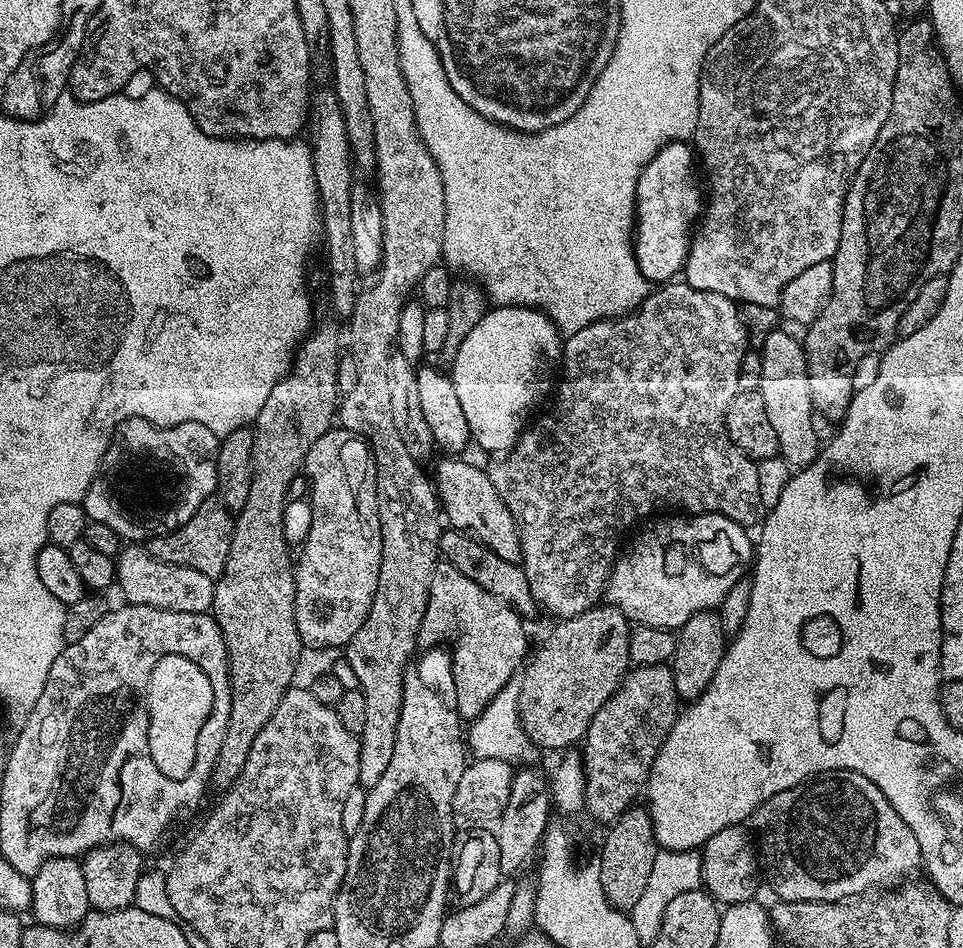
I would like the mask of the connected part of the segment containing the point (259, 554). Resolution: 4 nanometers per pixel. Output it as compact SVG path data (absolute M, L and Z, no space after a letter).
M319 324L309 331L306 339L296 349L288 375L279 380L274 390L270 390L270 398L266 398L266 406L262 406L254 422L256 437L252 451L250 495L246 497L246 506L235 513L230 554L226 554L226 566L219 580L215 581L211 615L224 639L228 655L228 682L232 685L232 709L226 726L226 738L222 738L222 750L218 750L211 779L211 783L217 784L220 790L231 788L242 774L242 766L246 766L246 758L250 754L250 746L254 746L254 738L258 738L258 730L262 730L262 726L270 720L270 714L278 710L278 702L282 702L285 692L293 687L292 675L296 672L296 663L299 662L302 651L294 618L294 560L293 557L292 560L288 557L288 540L284 537L284 499L287 498L296 475L299 472L301 475L308 463L310 446L314 446L314 442L318 442L318 438L322 438L322 434L333 427L334 417L338 412L336 375L342 355L340 336L334 325Z

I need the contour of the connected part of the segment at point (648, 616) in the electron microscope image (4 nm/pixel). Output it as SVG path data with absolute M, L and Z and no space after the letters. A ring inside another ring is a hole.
M717 512L669 516L672 516L669 520L660 520L653 528L646 529L640 540L633 542L632 549L628 553L625 551L613 564L608 576L606 600L630 622L679 630L699 612L719 609L726 594L730 594L737 582L745 579L754 564L754 540L748 537L749 529L745 525L736 524Z

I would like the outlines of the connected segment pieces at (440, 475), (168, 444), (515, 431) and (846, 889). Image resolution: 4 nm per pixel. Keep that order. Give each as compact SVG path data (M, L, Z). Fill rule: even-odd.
M440 458L437 459L436 476L434 472L434 487L436 499L440 501L443 515L453 529L472 536L478 542L482 542L498 558L505 562L520 564L524 559L522 554L522 542L520 531L498 490L494 490L494 482L490 482L487 471L476 464L467 464L464 458Z
M137 416L123 420L106 450L100 475L86 490L82 501L84 513L89 520L106 522L110 530L128 542L147 542L178 530L178 526L187 522L198 506L216 492L220 441L221 437L202 426L202 422L182 422L172 428L158 428Z
M496 306L484 313L481 321L474 326L474 330L466 335L462 344L458 348L457 357L450 369L450 375L454 382L454 390L458 394L458 402L462 402L462 411L466 414L466 422L470 426L470 434L472 440L484 452L500 452L499 454L507 454L516 446L516 441L520 439L520 433L524 431L529 423L527 412L543 398L544 395L551 393L554 388L554 373L557 371L558 365L562 360L562 334L556 329L555 324L548 319L545 312L541 312L539 308L513 308L511 306Z
M857 772L809 776L798 786L769 798L750 817L750 824L767 883L772 883L777 901L860 898L871 884L895 885L911 877L908 875L922 864L918 838L910 826L902 822L886 794Z

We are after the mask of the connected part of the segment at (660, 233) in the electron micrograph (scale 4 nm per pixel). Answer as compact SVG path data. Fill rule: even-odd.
M673 142L662 145L658 154L654 154L654 158L650 158L650 162L644 167L638 178L634 247L638 266L649 282L668 282L681 275L688 257L688 241L702 212L702 188L701 185L700 188L696 185L696 176L698 180L698 172L694 167L693 149L687 143Z

